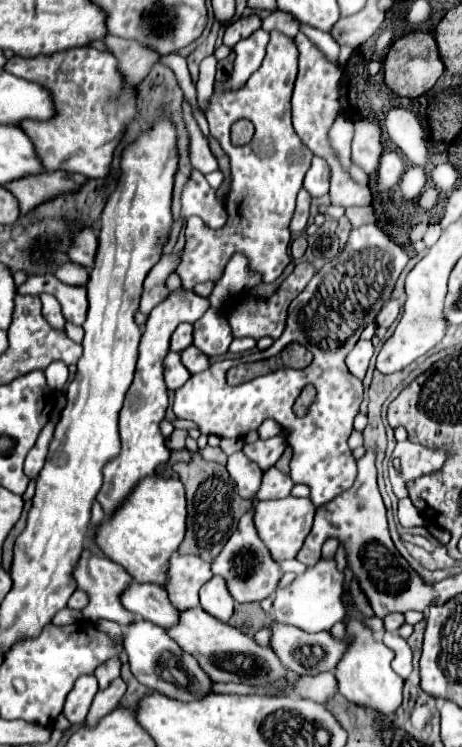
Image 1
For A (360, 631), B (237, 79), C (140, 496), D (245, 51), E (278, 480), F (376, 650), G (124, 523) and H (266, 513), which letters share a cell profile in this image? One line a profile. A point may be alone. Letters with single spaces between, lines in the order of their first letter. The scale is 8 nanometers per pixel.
A F
B D
C G
E
H

